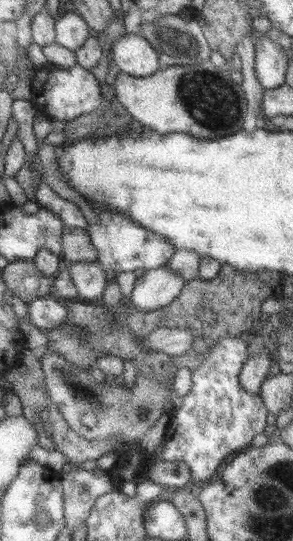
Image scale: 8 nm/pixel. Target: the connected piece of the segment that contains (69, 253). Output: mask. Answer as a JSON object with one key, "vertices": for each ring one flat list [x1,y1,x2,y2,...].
{"vertices":[[63,225,61,246,61,259,64,263,97,261,97,252,83,228]]}

